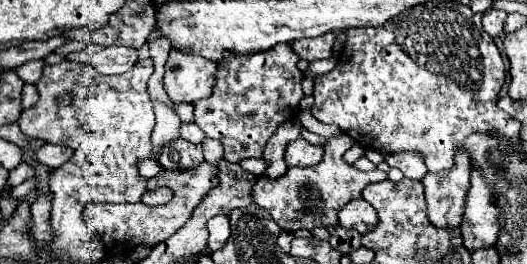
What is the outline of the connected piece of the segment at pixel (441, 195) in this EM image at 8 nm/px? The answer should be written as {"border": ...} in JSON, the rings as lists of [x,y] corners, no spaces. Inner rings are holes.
{"border":[[[458,153],[456,165],[450,173],[428,173],[424,179],[426,213],[438,229],[458,229],[464,217],[466,195],[470,189],[470,161],[468,155]]]}

